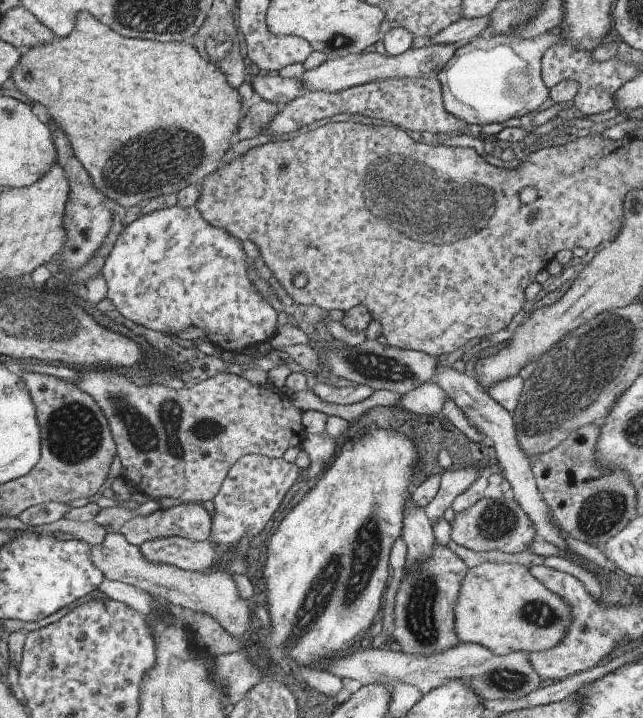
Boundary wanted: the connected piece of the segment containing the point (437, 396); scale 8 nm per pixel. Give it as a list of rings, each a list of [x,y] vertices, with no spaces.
[[[426,382],[404,394],[400,402],[394,406],[404,408],[414,414],[440,414],[446,397],[446,392],[440,386],[433,382]]]

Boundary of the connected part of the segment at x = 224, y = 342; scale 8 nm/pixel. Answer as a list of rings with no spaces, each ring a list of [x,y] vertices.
[[[178,205],[144,214],[123,228],[102,267],[108,298],[118,312],[150,330],[184,332],[190,326],[206,332],[206,338],[224,351],[242,353],[244,348],[269,342],[278,328],[278,314],[248,278],[248,262],[242,241],[224,228],[212,226],[196,207]]]

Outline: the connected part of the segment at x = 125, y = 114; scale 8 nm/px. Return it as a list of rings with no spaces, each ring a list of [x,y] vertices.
[[[80,13],[76,18],[76,24],[68,36],[60,38],[54,36],[46,44],[30,46],[28,50],[21,51],[20,62],[16,68],[12,68],[10,78],[13,80],[18,91],[26,95],[32,102],[37,104],[39,112],[47,114],[52,118],[64,136],[70,142],[76,158],[80,160],[84,170],[94,184],[94,188],[110,201],[118,202],[122,206],[143,205],[145,202],[164,194],[172,194],[190,186],[190,184],[202,183],[205,177],[209,177],[218,167],[221,166],[222,158],[226,150],[232,145],[232,136],[236,134],[238,125],[243,120],[246,109],[240,104],[240,94],[236,88],[232,88],[222,74],[218,66],[212,62],[206,62],[200,52],[194,48],[191,42],[164,43],[147,39],[136,39],[122,36],[108,28],[106,24],[98,22],[97,18],[90,13]]]

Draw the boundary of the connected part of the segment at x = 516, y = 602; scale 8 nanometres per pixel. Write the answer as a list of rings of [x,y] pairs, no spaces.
[[[483,562],[467,570],[462,578],[458,602],[454,606],[454,630],[460,642],[478,643],[497,655],[514,651],[542,652],[558,646],[570,628],[572,610],[565,599],[550,592],[533,574],[529,567],[518,563]]]

